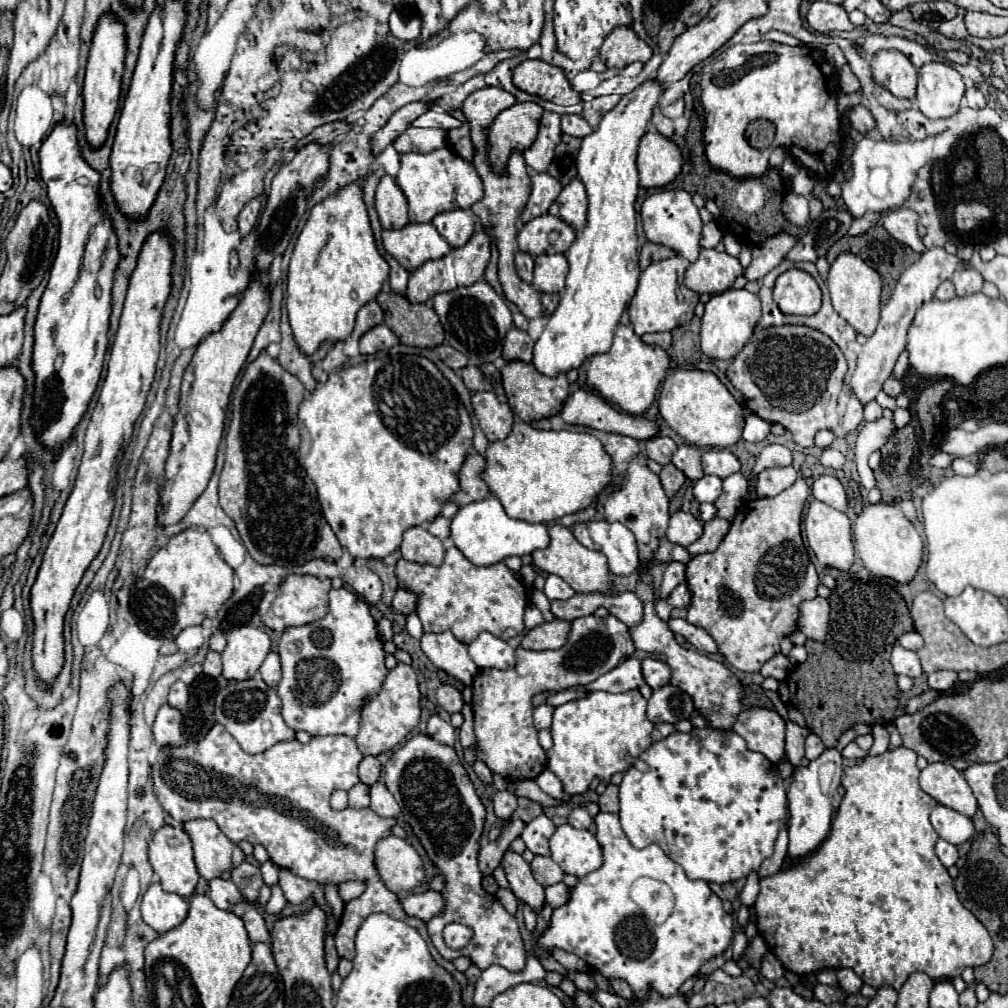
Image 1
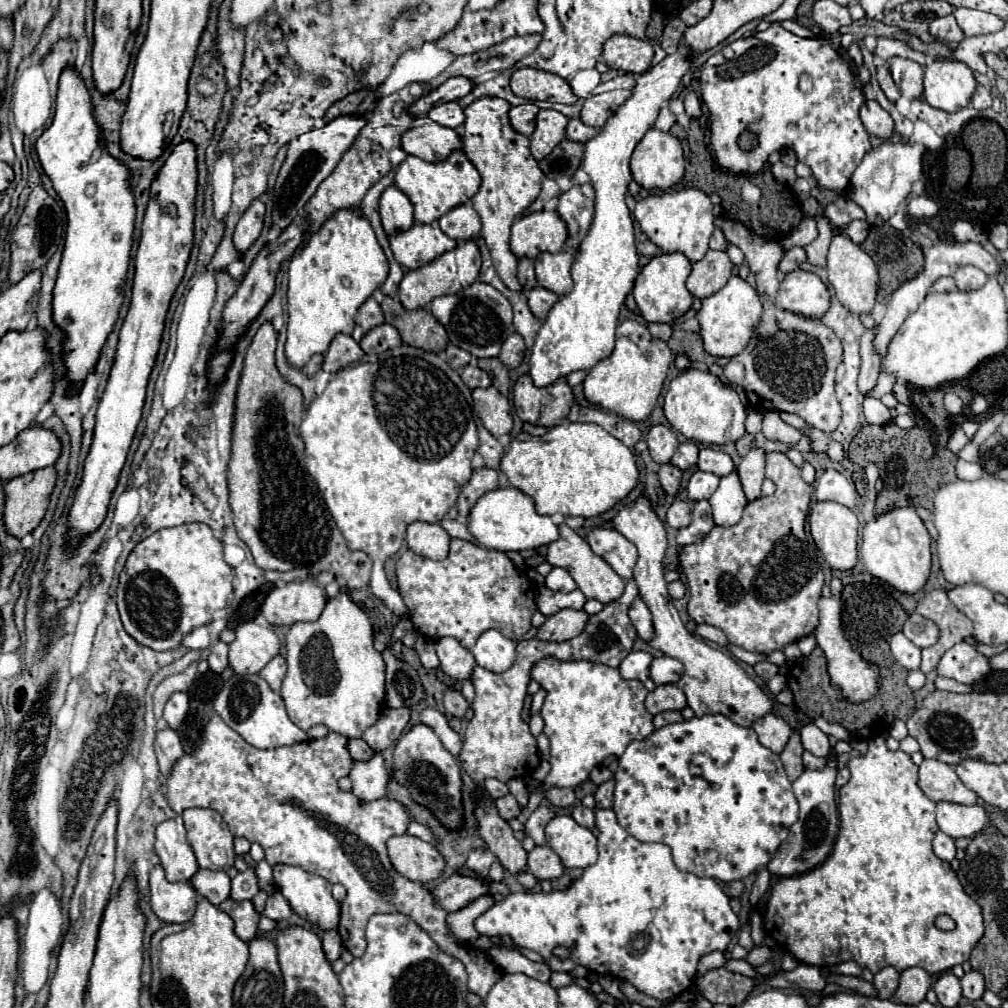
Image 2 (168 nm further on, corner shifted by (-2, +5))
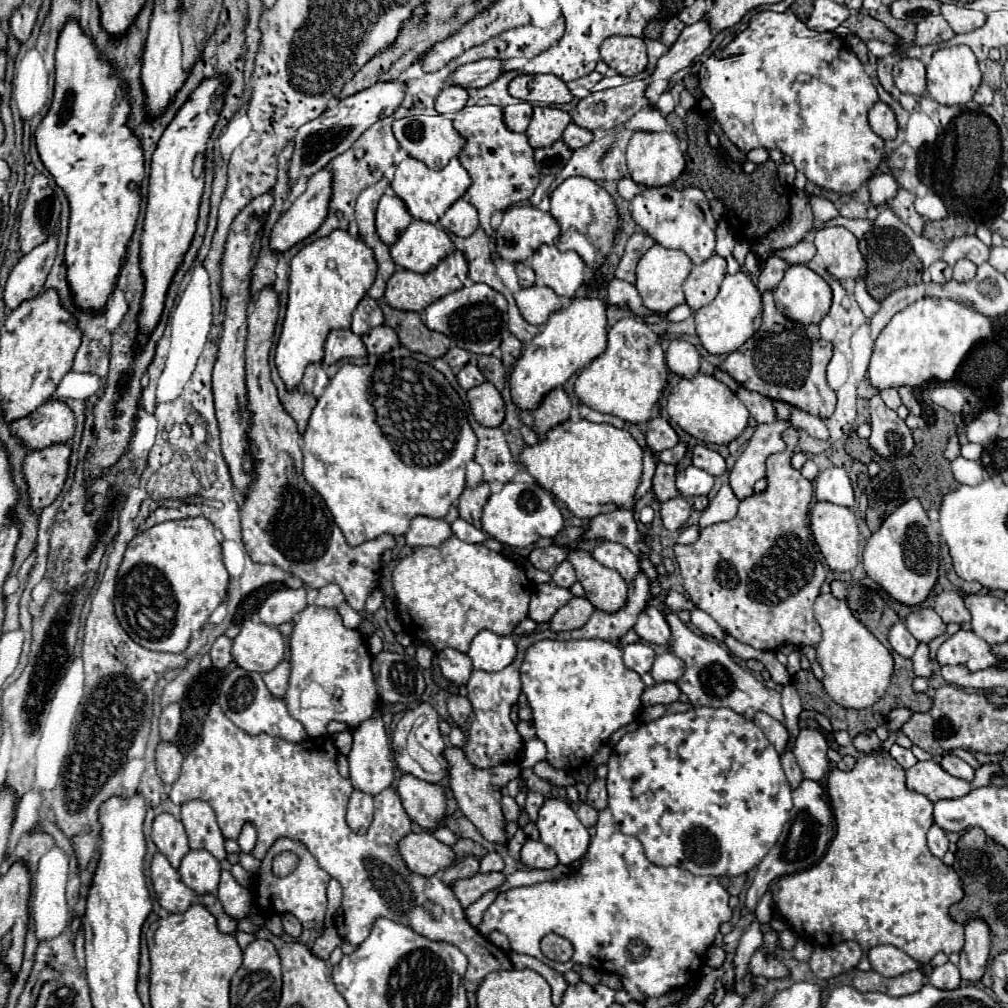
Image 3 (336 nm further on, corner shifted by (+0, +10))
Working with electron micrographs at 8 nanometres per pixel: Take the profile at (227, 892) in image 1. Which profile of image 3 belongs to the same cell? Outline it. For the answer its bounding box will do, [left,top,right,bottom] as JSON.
[179,850,219,894]

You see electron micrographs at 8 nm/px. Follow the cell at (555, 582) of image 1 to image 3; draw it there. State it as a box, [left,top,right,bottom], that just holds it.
[551,560,577,588]

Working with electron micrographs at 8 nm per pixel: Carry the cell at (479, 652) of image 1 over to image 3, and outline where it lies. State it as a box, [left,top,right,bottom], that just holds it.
[469,630,515,672]

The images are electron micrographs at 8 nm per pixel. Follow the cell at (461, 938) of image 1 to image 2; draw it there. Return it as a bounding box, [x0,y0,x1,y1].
[475,809,739,999]

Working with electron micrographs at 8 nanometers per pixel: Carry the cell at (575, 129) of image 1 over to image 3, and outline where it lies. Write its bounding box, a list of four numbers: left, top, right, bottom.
[561,124,593,150]

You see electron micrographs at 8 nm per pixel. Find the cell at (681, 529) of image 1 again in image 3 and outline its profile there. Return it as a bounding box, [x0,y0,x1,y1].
[661,496,691,532]

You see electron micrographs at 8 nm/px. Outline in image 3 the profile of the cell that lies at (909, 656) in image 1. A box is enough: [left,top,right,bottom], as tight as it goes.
[887,622,919,658]

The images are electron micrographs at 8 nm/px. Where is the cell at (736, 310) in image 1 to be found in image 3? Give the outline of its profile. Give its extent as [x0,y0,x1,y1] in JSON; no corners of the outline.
[695,272,761,354]

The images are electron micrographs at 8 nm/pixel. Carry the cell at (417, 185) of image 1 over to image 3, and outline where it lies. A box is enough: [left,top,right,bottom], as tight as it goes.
[391,158,469,224]

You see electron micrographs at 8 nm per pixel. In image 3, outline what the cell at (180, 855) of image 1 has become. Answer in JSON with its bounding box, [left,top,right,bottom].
[151,814,189,868]

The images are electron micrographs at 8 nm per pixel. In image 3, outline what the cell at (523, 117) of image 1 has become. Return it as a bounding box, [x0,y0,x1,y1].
[503,102,533,132]

